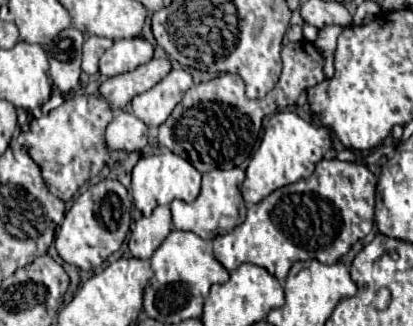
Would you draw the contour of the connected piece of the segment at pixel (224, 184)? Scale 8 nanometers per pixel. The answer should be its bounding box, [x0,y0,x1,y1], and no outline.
[171,167,245,239]

